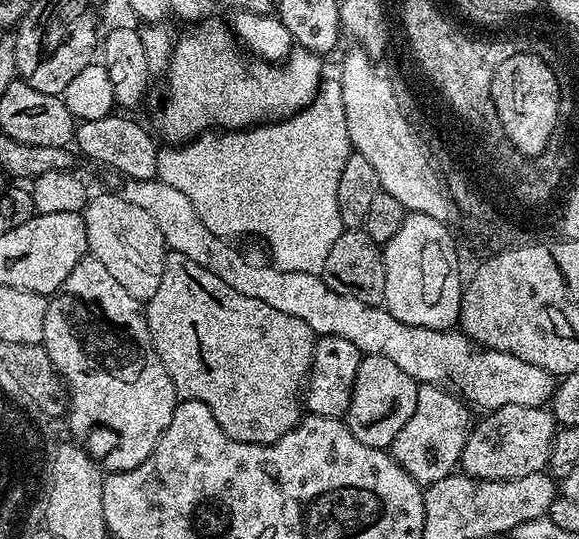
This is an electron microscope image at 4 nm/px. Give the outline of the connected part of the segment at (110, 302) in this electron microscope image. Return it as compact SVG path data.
M89 256L82 258L80 264L76 264L76 268L72 268L72 272L68 272L68 280L64 280L64 284L60 284L57 293L46 303L44 336L41 345L45 346L52 364L58 369L58 375L66 383L68 413L65 415L64 422L68 427L69 437L83 450L90 453L95 462L101 465L103 471L131 470L140 464L144 464L144 460L148 460L148 456L152 456L152 452L156 448L160 436L164 436L168 424L172 424L174 409L178 406L180 399L174 390L174 385L164 368L164 364L160 360L160 356L156 352L156 348L150 342L150 333L148 332L143 303L137 302L132 296L128 296L128 291L108 273L108 268L104 268L104 264L100 264L100 260Z

